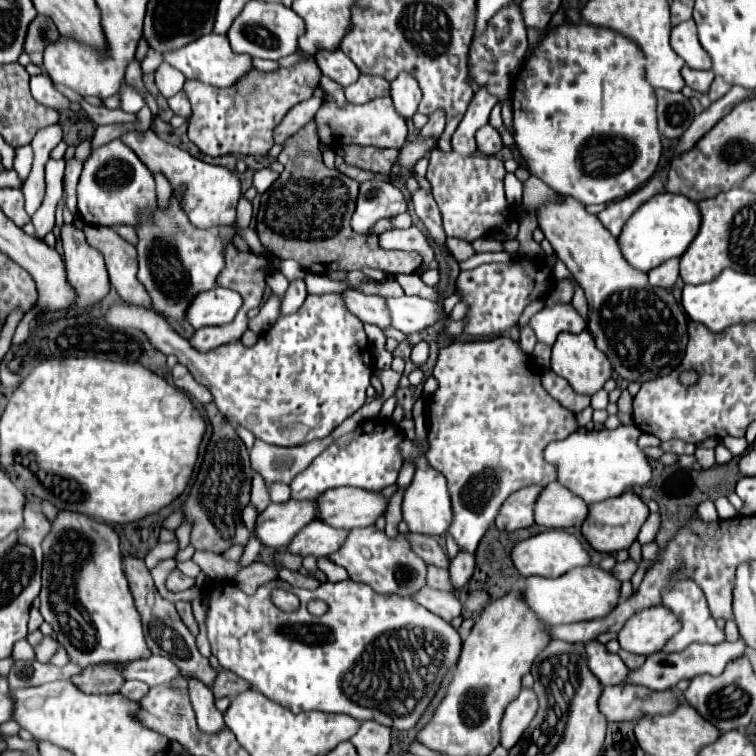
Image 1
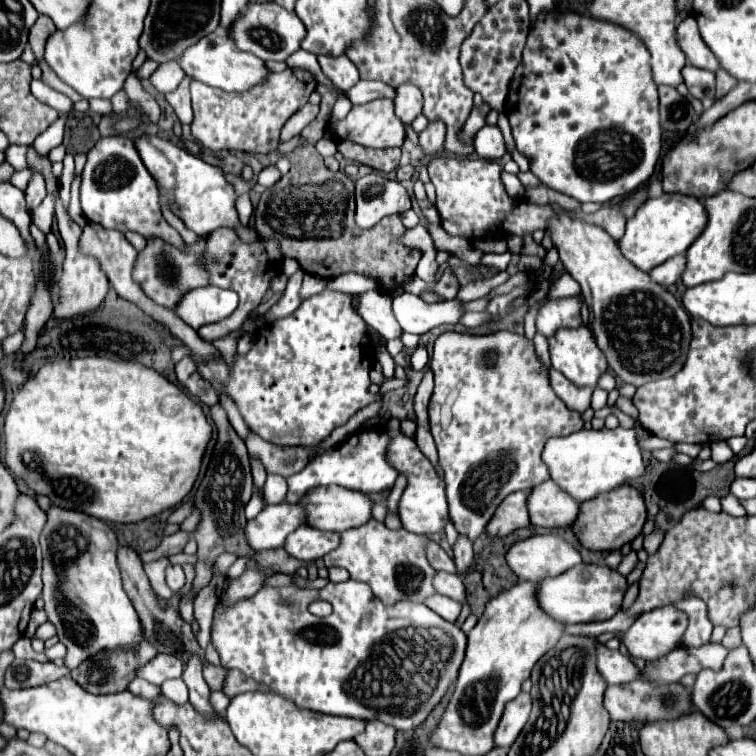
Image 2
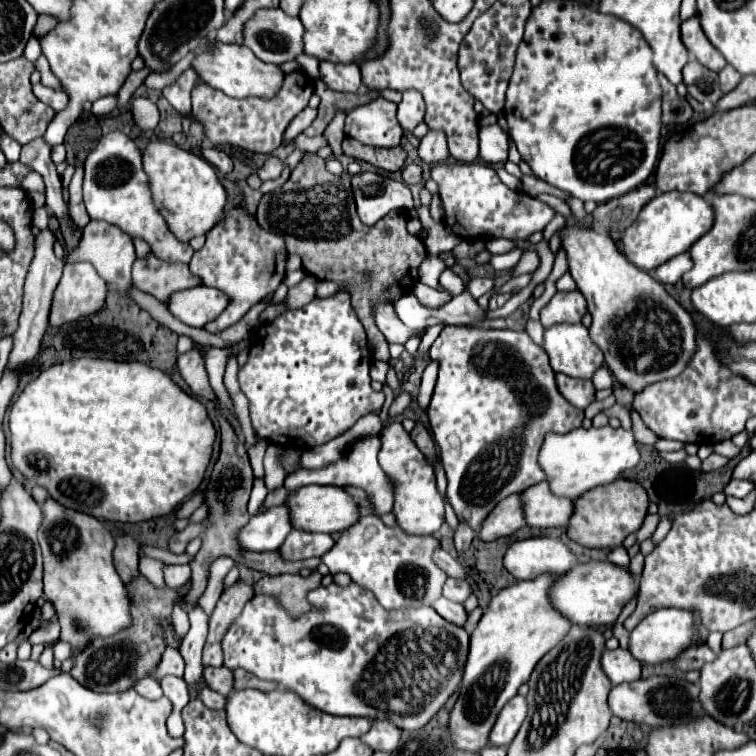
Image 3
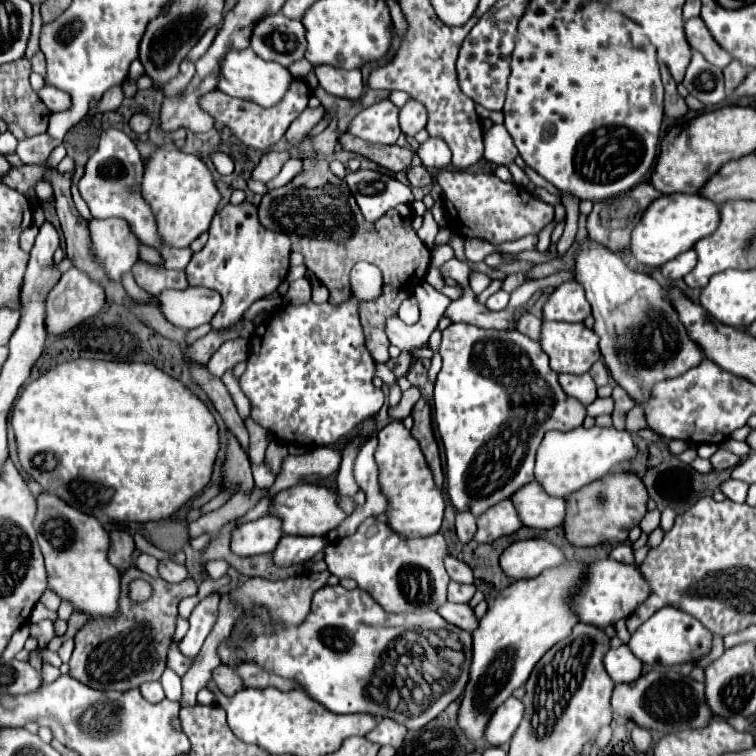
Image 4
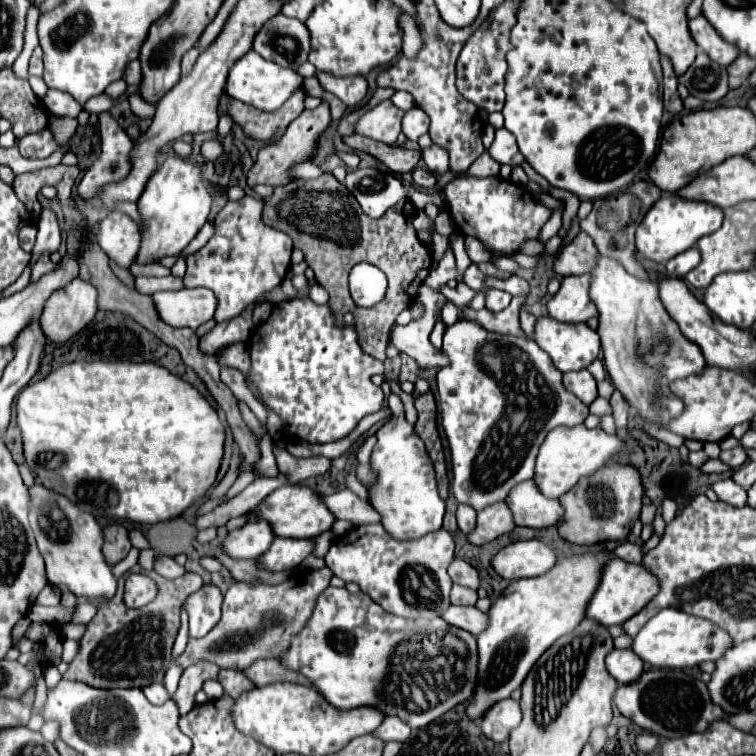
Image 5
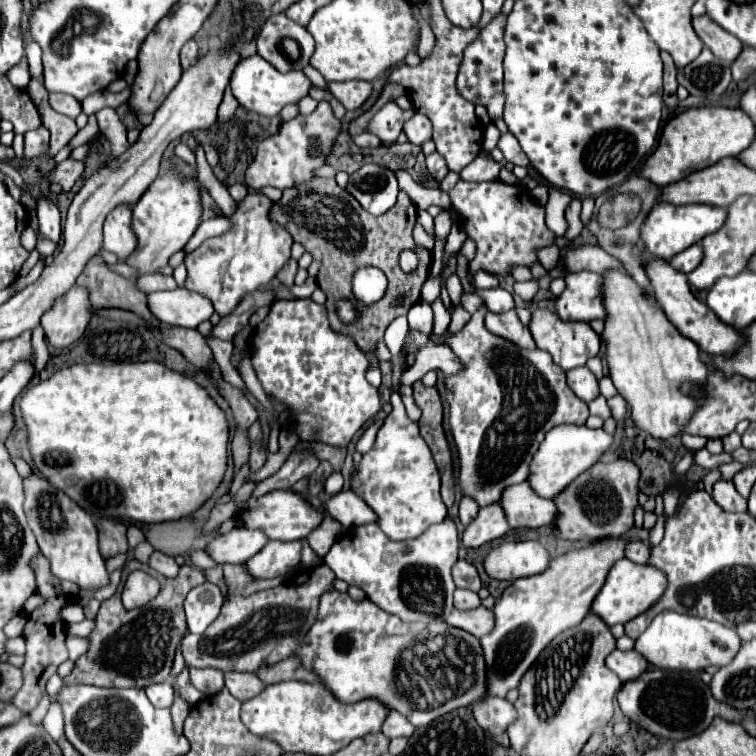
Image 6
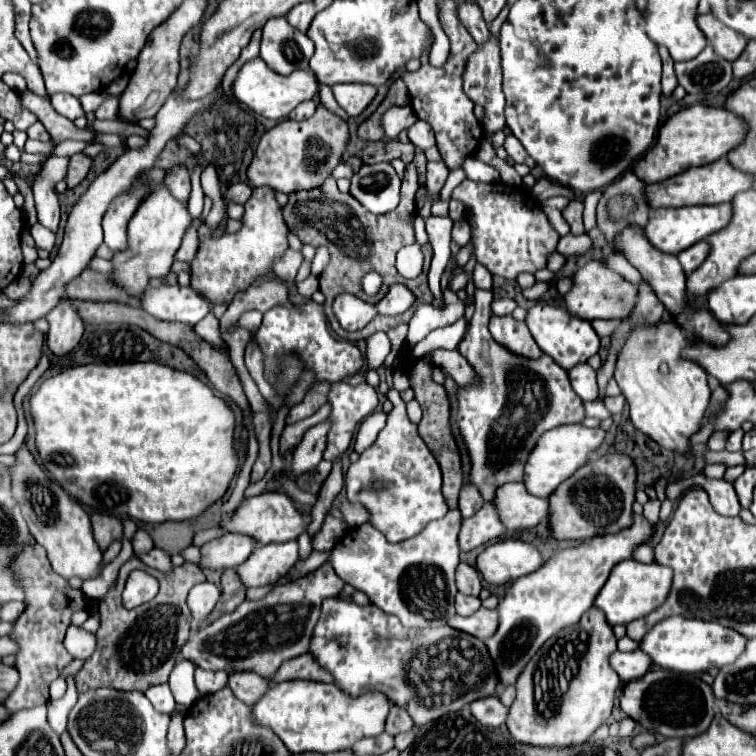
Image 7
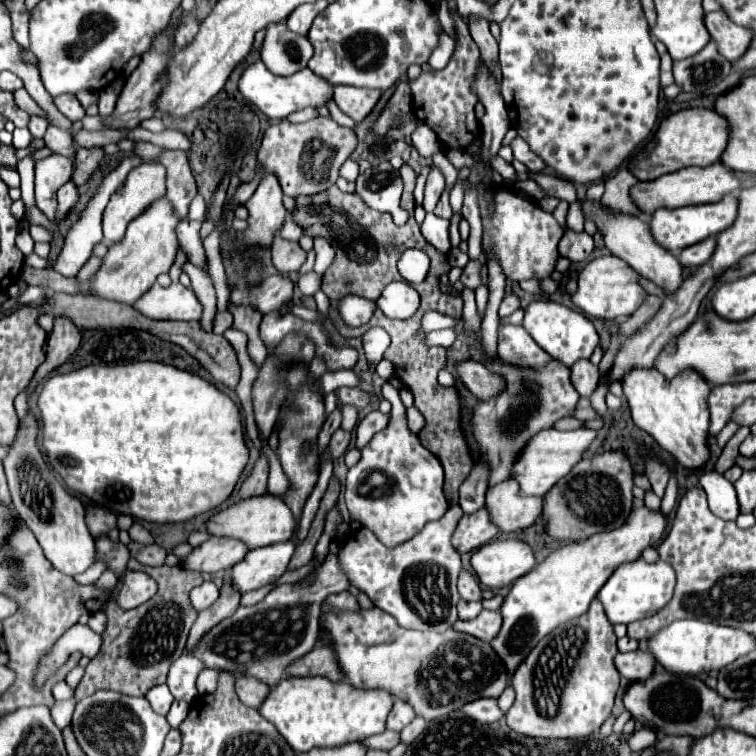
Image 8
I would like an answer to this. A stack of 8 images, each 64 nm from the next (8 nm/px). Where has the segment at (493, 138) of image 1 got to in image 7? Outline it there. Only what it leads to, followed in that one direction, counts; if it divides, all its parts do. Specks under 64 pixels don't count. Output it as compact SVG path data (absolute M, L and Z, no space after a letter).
M506 136L504 148L506 148L506 152L512 156L514 162L520 162L520 164L526 164L526 166L530 166L530 168L536 168L536 162L528 156L526 148L520 144L520 140L518 140L516 136Z

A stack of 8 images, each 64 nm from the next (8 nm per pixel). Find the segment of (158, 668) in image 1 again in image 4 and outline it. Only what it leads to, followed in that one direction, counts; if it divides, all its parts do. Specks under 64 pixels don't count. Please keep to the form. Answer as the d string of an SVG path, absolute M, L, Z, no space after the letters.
M174 644L170 646L170 652L168 652L168 668L172 668L178 676L184 676L186 670L190 668L190 658L184 656L182 652L178 652L174 648Z

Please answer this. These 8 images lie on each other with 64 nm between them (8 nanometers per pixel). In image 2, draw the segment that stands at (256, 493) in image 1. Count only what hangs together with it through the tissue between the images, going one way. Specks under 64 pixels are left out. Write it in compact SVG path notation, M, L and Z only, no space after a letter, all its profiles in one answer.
M252 456L252 474L254 474L254 486L262 488L266 480L266 470L264 470L264 464L256 456Z

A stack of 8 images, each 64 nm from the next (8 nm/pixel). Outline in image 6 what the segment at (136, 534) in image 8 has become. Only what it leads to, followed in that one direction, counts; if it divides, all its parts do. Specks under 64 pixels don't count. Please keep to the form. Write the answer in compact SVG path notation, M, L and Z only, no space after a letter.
M144 540L144 542L140 542L134 550L132 550L132 554L134 554L134 558L136 560L140 560L140 562L148 562L148 556L154 552L154 548L150 546L150 542L148 540Z

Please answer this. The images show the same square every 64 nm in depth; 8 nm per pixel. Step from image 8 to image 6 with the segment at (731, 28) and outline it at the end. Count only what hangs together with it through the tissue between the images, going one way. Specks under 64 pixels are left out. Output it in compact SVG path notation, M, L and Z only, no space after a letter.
M706 14L694 18L692 26L694 26L696 34L700 36L700 40L704 42L704 46L708 46L714 56L718 56L718 58L722 58L726 62L734 62L738 58L738 54L742 52L742 48L744 48L744 44L736 36L732 36L730 32L720 28Z

